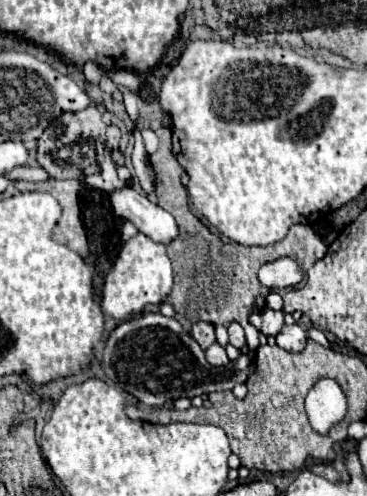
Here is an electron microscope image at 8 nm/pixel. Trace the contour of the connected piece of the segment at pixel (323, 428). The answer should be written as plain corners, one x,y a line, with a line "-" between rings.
320,379
306,397
306,413
310,425
318,433
328,433
332,427
332,415
344,413
348,409
348,399
334,379

